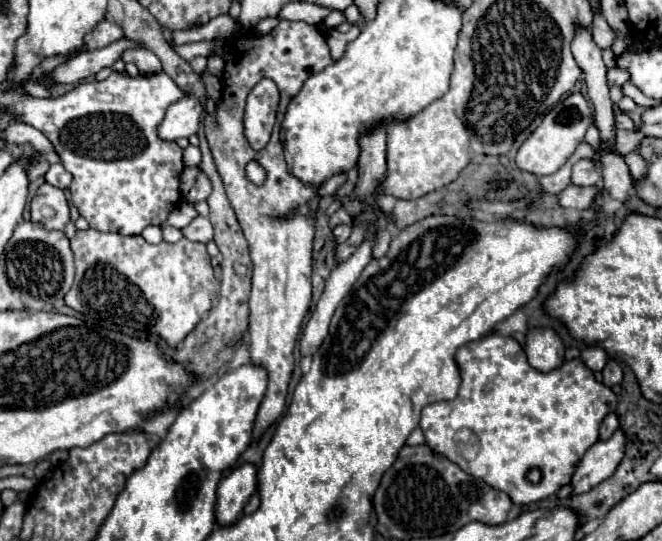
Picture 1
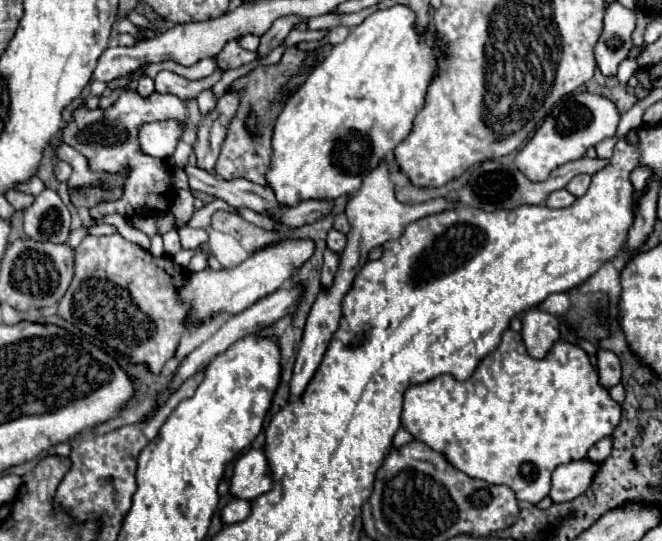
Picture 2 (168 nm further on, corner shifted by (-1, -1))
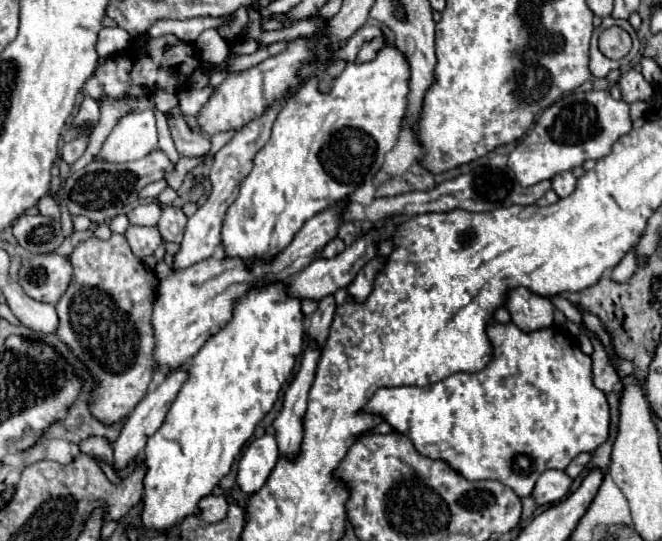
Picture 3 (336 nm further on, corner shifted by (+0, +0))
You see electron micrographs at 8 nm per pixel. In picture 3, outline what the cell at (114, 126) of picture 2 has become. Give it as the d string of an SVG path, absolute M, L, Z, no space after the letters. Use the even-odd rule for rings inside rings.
M181 115L169 117L169 129L179 153L187 153L187 157L203 157L209 153L211 149L209 137L203 137L201 133L191 131Z

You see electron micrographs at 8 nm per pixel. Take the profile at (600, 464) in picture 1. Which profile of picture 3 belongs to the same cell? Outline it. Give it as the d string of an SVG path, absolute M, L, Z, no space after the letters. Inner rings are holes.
M549 469L535 483L531 497L535 499L537 505L551 505L561 501L569 493L569 485L571 485L571 479L565 475L565 471Z

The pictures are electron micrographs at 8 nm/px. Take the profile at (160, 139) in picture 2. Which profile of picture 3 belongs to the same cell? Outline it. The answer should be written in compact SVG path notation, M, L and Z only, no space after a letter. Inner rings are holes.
M153 109L141 113L131 113L119 119L109 137L103 141L97 161L105 163L125 163L141 159L157 149L157 127Z

